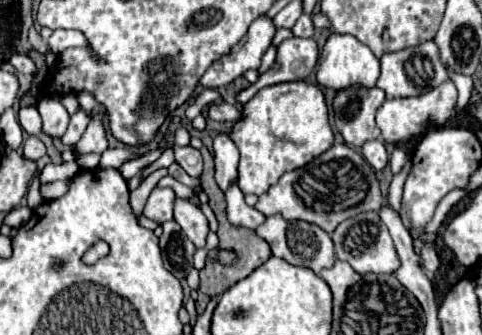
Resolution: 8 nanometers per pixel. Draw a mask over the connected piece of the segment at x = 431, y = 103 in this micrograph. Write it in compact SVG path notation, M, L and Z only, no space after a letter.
M445 80L443 84L439 84L439 88L433 88L431 92L425 92L423 96L385 100L381 108L377 110L377 126L381 128L381 138L385 142L395 144L395 142L419 136L427 126L443 124L449 118L455 102L457 102L457 88L453 80Z

